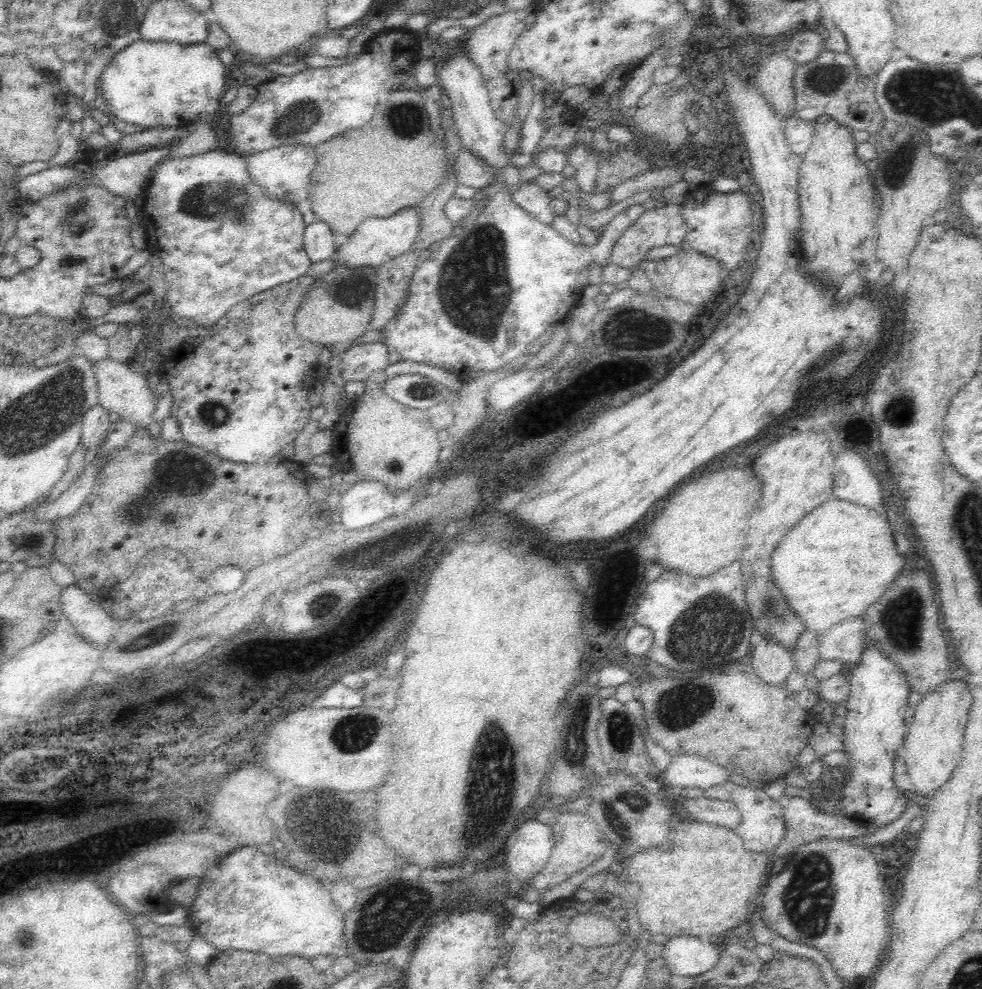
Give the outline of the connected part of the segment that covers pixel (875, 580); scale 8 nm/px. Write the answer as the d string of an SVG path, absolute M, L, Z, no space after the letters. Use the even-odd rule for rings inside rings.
M828 500L828 502L824 502L822 506L818 506L814 512L810 512L808 516L804 516L804 520L800 520L800 524L796 524L796 526L790 530L790 532L780 540L780 544L776 546L776 550L772 552L772 576L774 576L776 586L784 592L784 598L788 600L788 606L804 620L805 628L816 631L820 636L829 628L832 628L834 624L864 614L864 610L866 610L870 604L874 604L874 602L888 590L888 586L892 584L892 580L896 578L896 574L902 570L902 566L906 566L906 564L904 564L904 558L900 558L900 554L892 548L892 540L884 534L884 520L882 520L874 510L868 510L868 508L850 504L850 502L846 502L846 500Z

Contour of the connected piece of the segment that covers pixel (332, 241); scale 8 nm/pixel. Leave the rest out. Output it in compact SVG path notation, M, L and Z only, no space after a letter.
M315 220L306 226L304 247L310 263L332 259L339 238L324 222Z

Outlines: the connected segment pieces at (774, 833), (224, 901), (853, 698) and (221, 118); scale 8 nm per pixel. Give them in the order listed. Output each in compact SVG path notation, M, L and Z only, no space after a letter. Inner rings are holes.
M727 780L724 784L707 788L704 794L706 797L729 800L736 804L742 820L737 831L739 836L743 838L743 845L750 852L772 853L773 848L784 837L786 822L784 821L782 807L778 800L772 800L766 794L765 789L742 787Z
M250 845L246 846L246 848L238 848L238 850L234 850L232 854L220 858L214 866L210 866L208 872L206 872L206 876L202 878L202 884L200 884L200 888L198 888L196 898L192 900L192 906L188 906L187 910L190 927L187 929L186 936L191 934L201 936L211 944L218 953L223 950L234 949L264 953L273 957L296 955L311 960L318 956L318 954L323 954L328 957L346 956L346 954L349 954L348 947L346 947L346 941L344 941L344 914L342 914L342 911L340 911L340 908L337 905L332 904L332 898L330 898L330 892L326 890L326 886L322 886L322 884L317 880L314 880L311 875L294 872L292 868L288 868L288 866L284 864L282 858L272 858L272 856L268 858L268 856L262 854L256 846Z
M868 644L859 663L851 668L847 682L849 698L845 705L848 711L844 715L846 720L840 736L851 773L845 774L843 787L836 790L833 806L839 807L842 815L882 828L896 821L906 808L904 790L895 785L892 777L894 758L903 747L908 730L904 717L910 712L908 698L911 687L904 671L900 671L900 667L892 663L878 645Z
M141 38L120 50L100 76L101 92L107 103L109 116L123 120L126 124L136 124L140 128L188 126L196 119L206 121L223 135L228 126L221 96L227 89L224 75L226 67L219 59L217 51L209 43L178 44L164 40L142 40Z

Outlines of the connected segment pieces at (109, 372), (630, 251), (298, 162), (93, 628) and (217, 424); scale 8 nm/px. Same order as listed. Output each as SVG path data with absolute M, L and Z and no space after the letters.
M108 358L93 361L98 387L97 404L103 406L110 413L116 412L122 419L136 421L142 427L147 427L153 420L154 406L158 401L156 393L151 387L153 378L148 371L137 372L130 367L130 364Z
M662 202L652 203L634 224L629 226L623 236L620 236L616 247L612 250L610 262L624 269L632 270L636 264L645 260L650 249L668 245L682 245L686 234L686 221L684 221L684 216L680 215L680 208L677 205L667 205Z
M282 144L247 155L248 174L254 184L268 194L268 199L298 205L309 199L308 184L316 162L315 148L311 144Z
M78 584L62 587L59 597L62 614L76 629L82 638L88 638L92 644L108 646L114 638L112 620L102 610L98 600L92 601Z
M300 276L295 280L287 283L279 284L279 286L269 288L267 291L252 295L250 298L235 304L216 324L208 327L211 330L211 336L203 339L202 343L198 343L195 347L186 354L178 353L178 349L174 348L171 353L166 356L165 360L161 360L162 368L157 368L153 375L154 379L163 379L168 384L168 389L171 391L174 401L169 414L173 416L179 424L182 438L188 444L198 446L218 455L224 460L230 462L252 464L258 461L271 459L272 456L278 455L288 443L294 442L304 425L309 421L308 417L312 406L310 405L310 388L312 388L317 381L316 374L313 372L314 366L319 365L318 358L323 348L319 343L312 343L300 337L296 333L294 315L296 309L299 309L304 298L304 292L310 288L310 284L314 282L312 276Z

